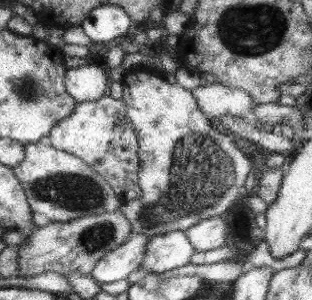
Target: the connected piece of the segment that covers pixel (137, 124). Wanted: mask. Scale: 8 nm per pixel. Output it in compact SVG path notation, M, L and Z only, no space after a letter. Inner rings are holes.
M132 69L131 72L125 72L120 82L123 86L121 100L124 102L124 105L127 106L127 118L134 126L137 137L136 141L138 143L137 156L138 159L140 159L137 171L137 184L142 192L141 199L122 203L122 205L118 207L124 214L124 217L127 217L127 220L131 222L131 233L144 234L149 238L150 236L171 232L172 230L186 230L190 228L191 225L198 224L202 220L223 214L224 211L234 203L234 199L236 199L236 195L238 195L238 189L242 187L246 175L250 173L250 163L248 163L248 159L232 145L232 139L230 139L230 137L226 137L226 134L222 135L222 131L218 133L218 131L214 131L214 129L210 127L210 123L208 123L209 119L206 119L202 110L199 109L191 90L182 88L182 86L173 82L169 77L154 75L154 73L146 71L146 69Z

